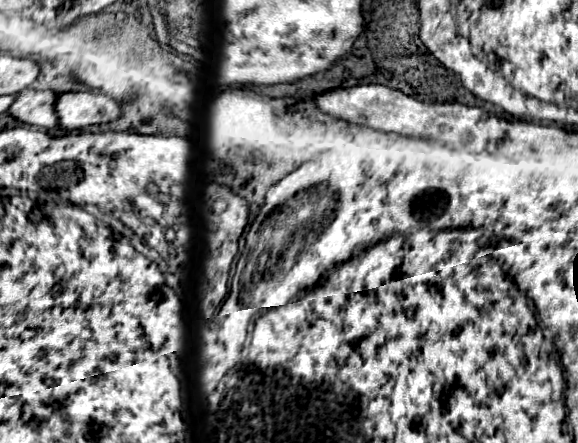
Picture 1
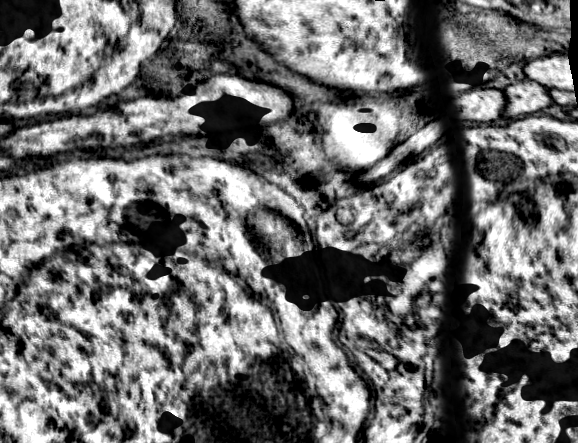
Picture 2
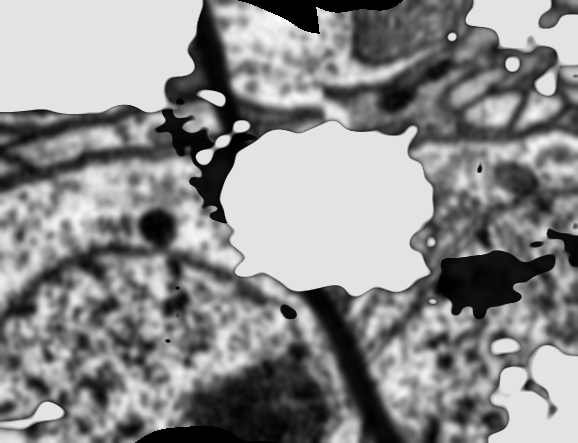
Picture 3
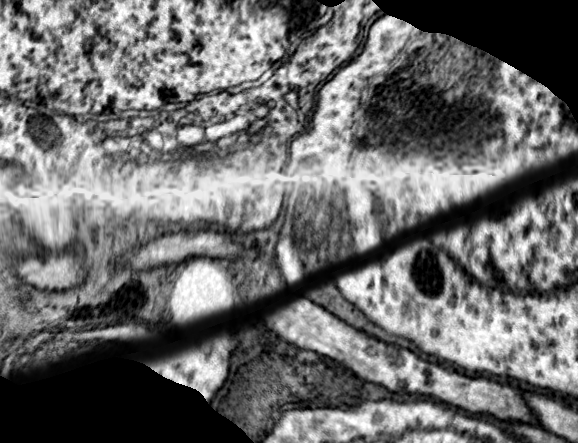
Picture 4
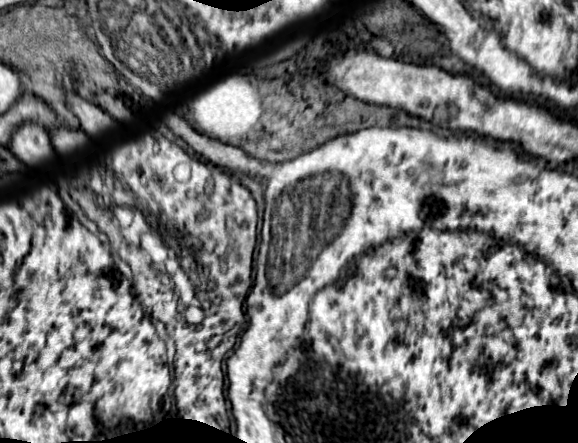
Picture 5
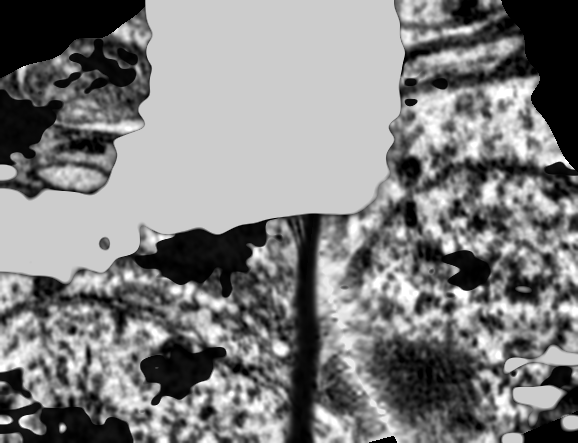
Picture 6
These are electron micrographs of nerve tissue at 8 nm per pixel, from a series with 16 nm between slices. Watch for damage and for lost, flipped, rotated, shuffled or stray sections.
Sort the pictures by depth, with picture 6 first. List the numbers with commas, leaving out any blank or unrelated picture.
6, 5, 3, 4, 1, 2

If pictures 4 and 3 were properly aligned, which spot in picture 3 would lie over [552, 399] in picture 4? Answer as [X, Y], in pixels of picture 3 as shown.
[2, 180]

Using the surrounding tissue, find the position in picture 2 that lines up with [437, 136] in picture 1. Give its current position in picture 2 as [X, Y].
[166, 133]

